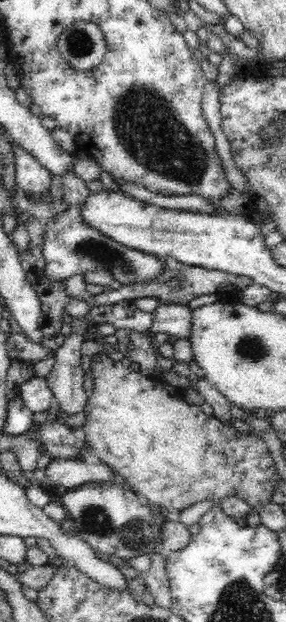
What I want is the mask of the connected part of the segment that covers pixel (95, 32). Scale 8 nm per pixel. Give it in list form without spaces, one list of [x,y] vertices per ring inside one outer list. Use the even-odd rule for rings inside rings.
[[[82,21],[65,28],[57,46],[71,70],[89,71],[102,62],[107,41],[98,24]]]

